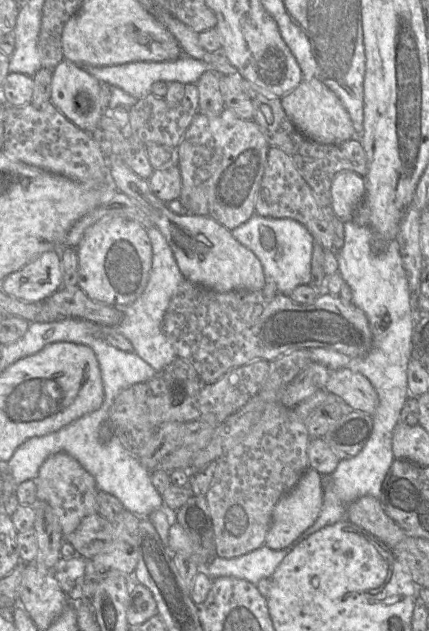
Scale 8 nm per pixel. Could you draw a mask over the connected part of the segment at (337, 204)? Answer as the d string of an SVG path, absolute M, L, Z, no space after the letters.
M352 171L337 173L331 184L334 214L343 223L351 221L357 207L365 198L365 179Z

